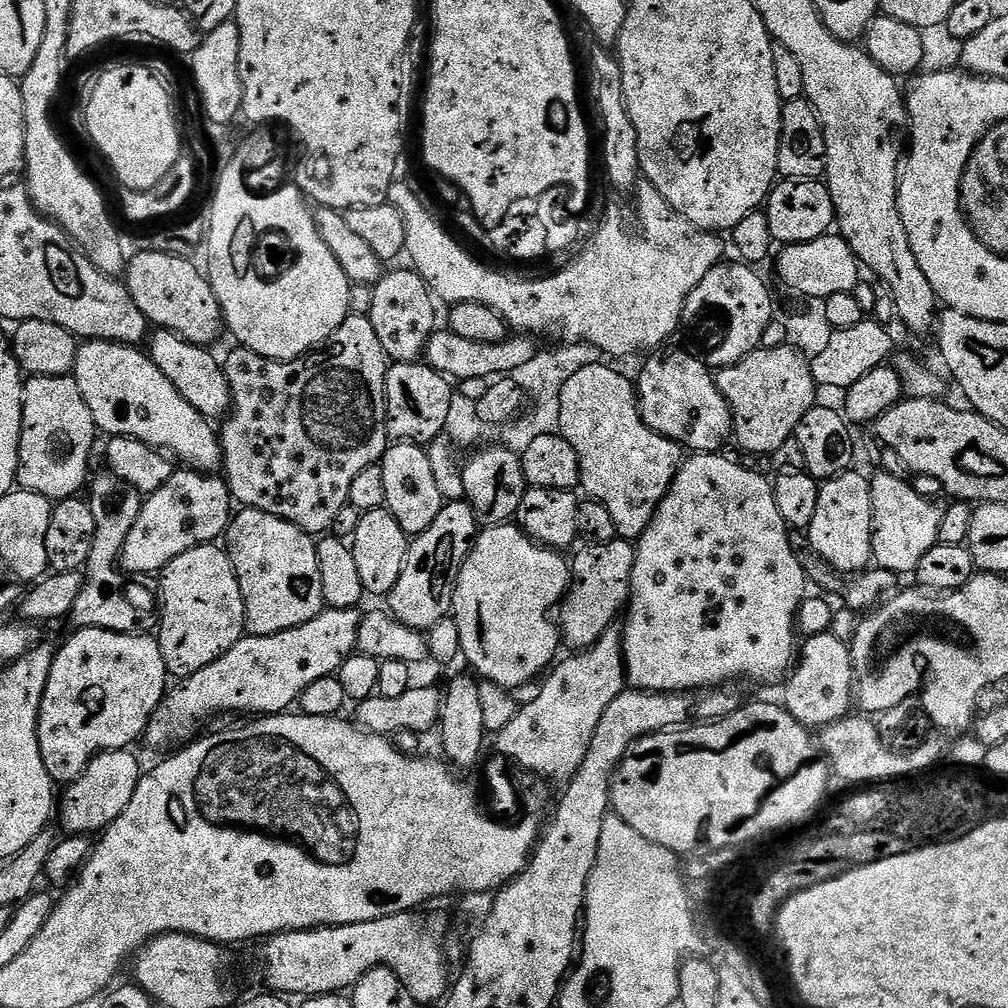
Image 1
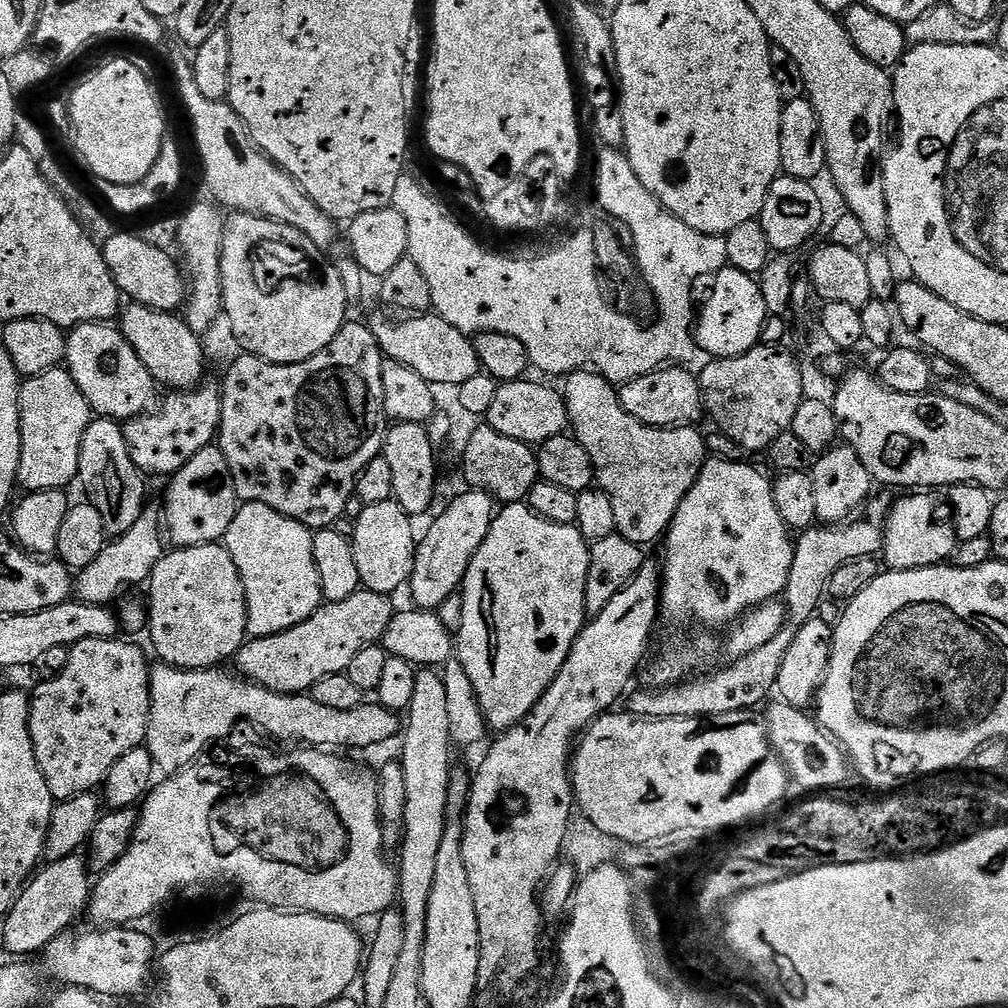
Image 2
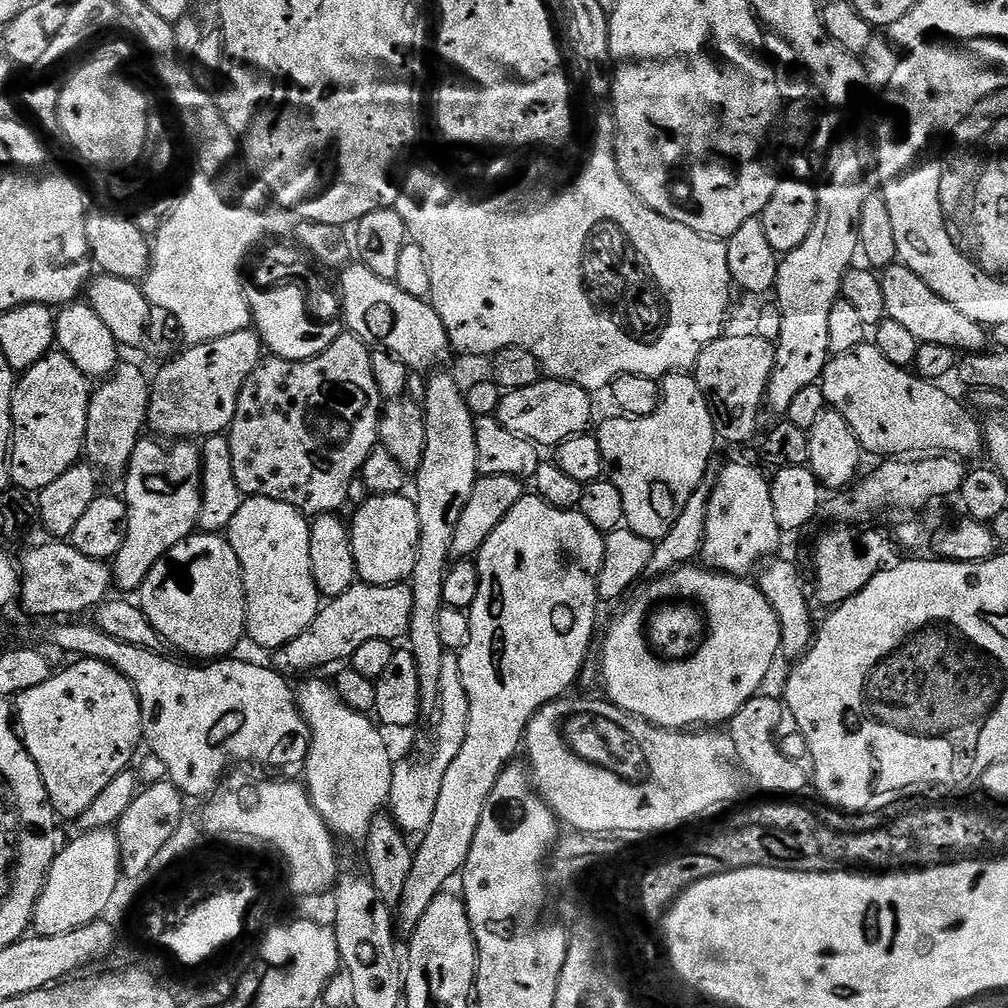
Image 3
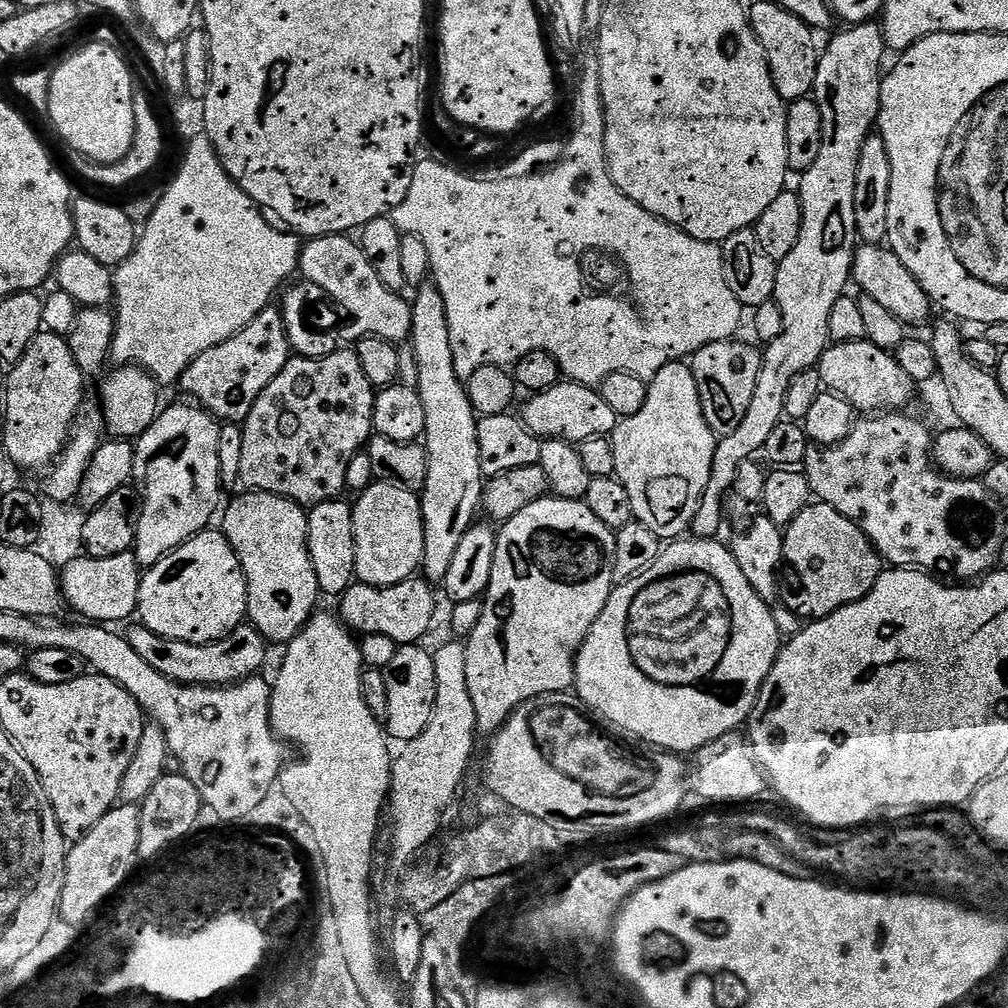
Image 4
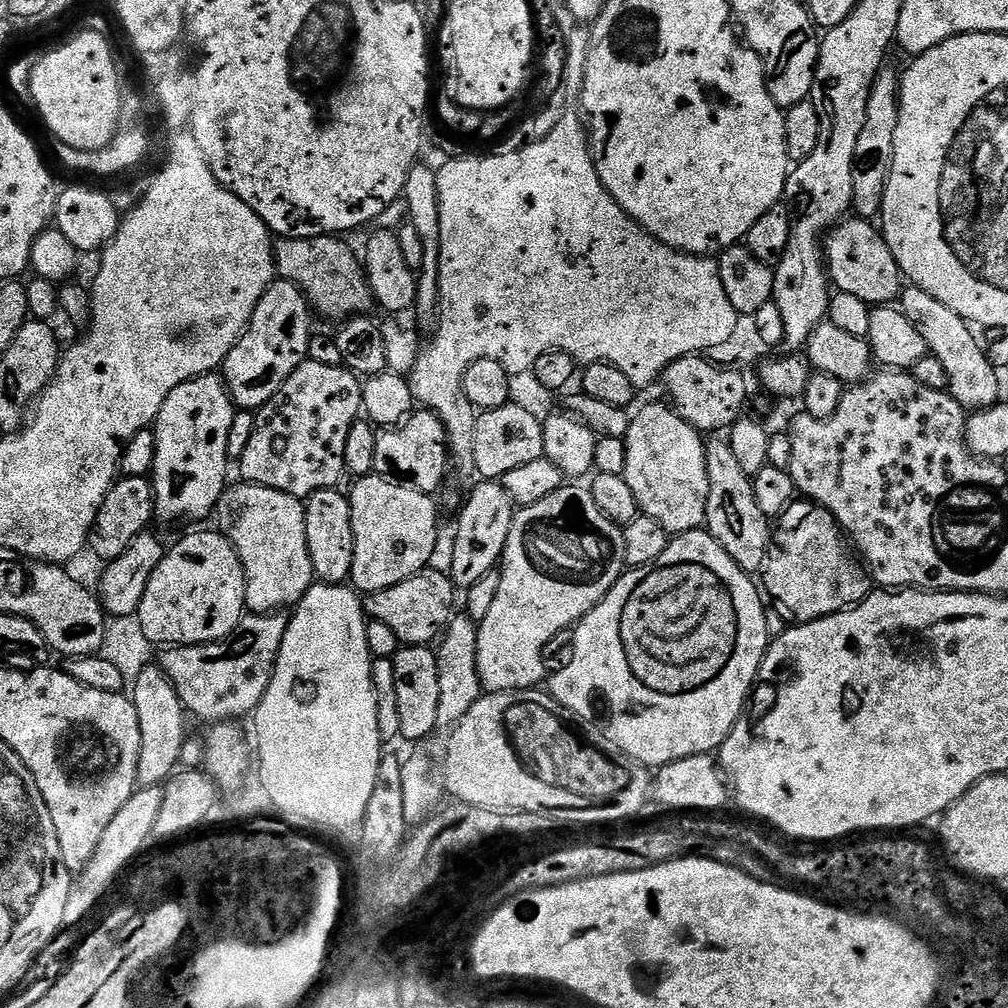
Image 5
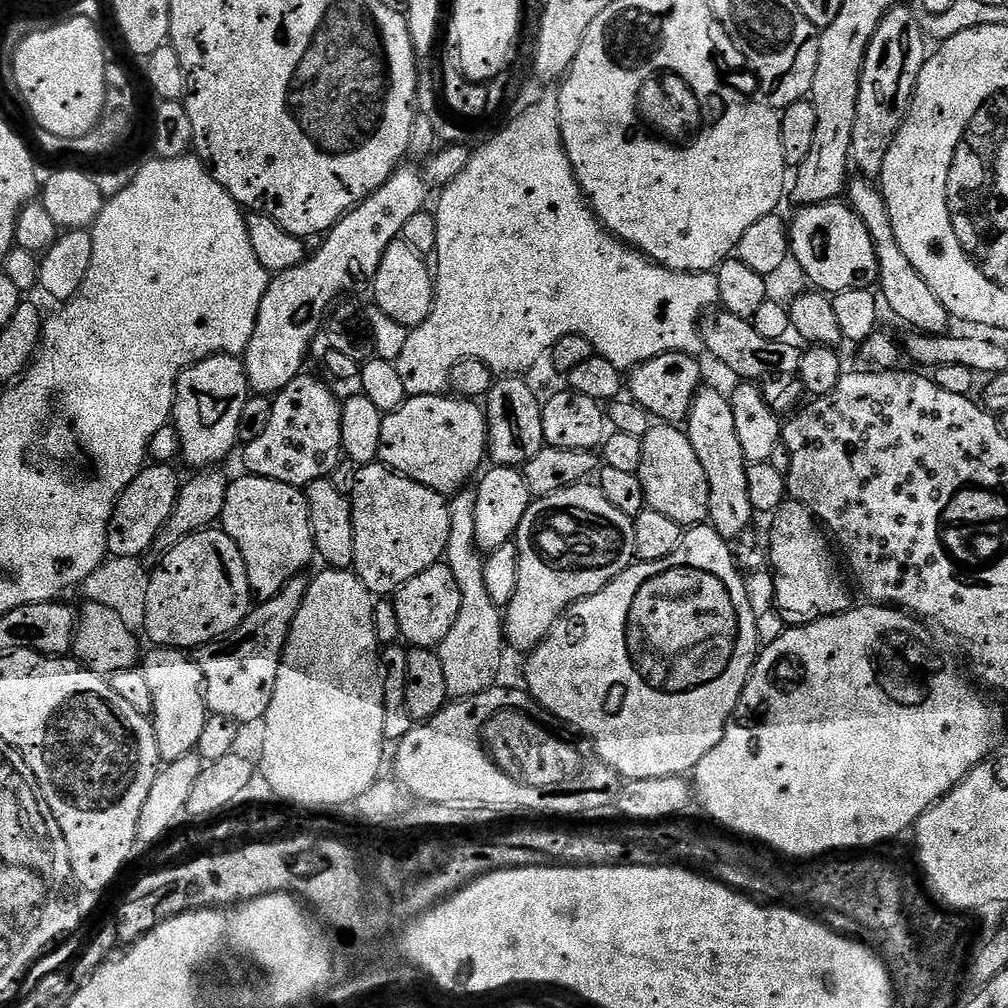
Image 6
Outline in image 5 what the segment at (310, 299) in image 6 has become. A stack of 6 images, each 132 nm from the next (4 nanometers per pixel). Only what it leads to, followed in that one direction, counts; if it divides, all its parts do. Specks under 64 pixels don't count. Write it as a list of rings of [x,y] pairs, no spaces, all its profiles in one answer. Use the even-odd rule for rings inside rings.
[[[275,279],[264,291],[248,328],[240,336],[222,365],[222,379],[232,395],[232,402],[240,410],[258,410],[298,370],[298,366],[309,359],[314,331],[312,332],[313,309],[310,301],[296,284],[289,280]]]

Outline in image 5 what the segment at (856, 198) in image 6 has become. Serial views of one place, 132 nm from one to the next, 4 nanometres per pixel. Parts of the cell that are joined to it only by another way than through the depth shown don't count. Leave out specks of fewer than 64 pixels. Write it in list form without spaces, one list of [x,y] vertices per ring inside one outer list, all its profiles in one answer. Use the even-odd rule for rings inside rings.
[[[915,286],[905,287],[901,291],[898,307],[902,314],[906,314],[906,318],[910,318],[910,322],[914,322],[914,330],[926,338],[931,356],[942,362],[948,379],[948,391],[965,410],[991,408],[1001,399],[1000,380],[996,377],[999,376],[998,370],[988,361],[985,345],[976,341],[977,333],[973,325],[954,314],[950,306],[945,306],[938,302],[938,298]]]

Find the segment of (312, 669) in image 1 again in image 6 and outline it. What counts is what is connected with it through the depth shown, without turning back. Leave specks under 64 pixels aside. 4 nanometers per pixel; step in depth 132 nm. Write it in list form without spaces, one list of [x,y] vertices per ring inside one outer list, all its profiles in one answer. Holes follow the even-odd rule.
[[[441,562],[422,570],[410,582],[406,582],[401,588],[394,593],[394,603],[398,610],[398,626],[400,635],[412,648],[431,648],[439,649],[440,643],[450,634],[454,622],[458,622],[458,610],[462,610],[462,590],[458,590],[458,581],[455,580],[454,574],[450,574],[447,563]]]

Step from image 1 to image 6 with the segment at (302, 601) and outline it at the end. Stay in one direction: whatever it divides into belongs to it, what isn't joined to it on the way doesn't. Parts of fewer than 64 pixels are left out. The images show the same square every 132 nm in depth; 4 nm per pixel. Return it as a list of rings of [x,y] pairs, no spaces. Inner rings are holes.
[[[240,474],[237,480],[233,479],[228,485],[226,506],[222,510],[219,523],[223,532],[238,546],[246,562],[250,590],[257,601],[274,599],[282,590],[282,586],[286,586],[290,578],[301,575],[305,571],[304,567],[316,556],[307,495],[286,482],[274,482],[270,478]]]

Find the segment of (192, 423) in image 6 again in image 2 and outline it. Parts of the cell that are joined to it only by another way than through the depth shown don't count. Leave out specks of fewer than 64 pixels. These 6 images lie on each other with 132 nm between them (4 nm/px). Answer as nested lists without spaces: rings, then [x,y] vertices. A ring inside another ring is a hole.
[[[145,507],[138,522],[126,530],[124,536],[115,537],[104,545],[102,554],[90,562],[90,566],[79,569],[74,576],[74,596],[83,604],[111,605],[111,600],[119,601],[127,588],[147,585],[154,566],[166,554],[166,536],[162,531],[162,512],[159,507]]]

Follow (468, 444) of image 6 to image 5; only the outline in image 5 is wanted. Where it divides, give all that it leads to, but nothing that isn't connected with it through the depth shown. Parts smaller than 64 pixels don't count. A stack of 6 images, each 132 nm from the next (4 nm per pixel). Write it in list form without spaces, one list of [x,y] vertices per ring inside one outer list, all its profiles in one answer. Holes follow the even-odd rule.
[[[413,411],[404,423],[377,431],[376,438],[372,468],[375,475],[394,480],[397,484],[407,484],[420,492],[436,494],[448,472],[448,464],[450,468],[450,449],[448,431],[435,412]]]

